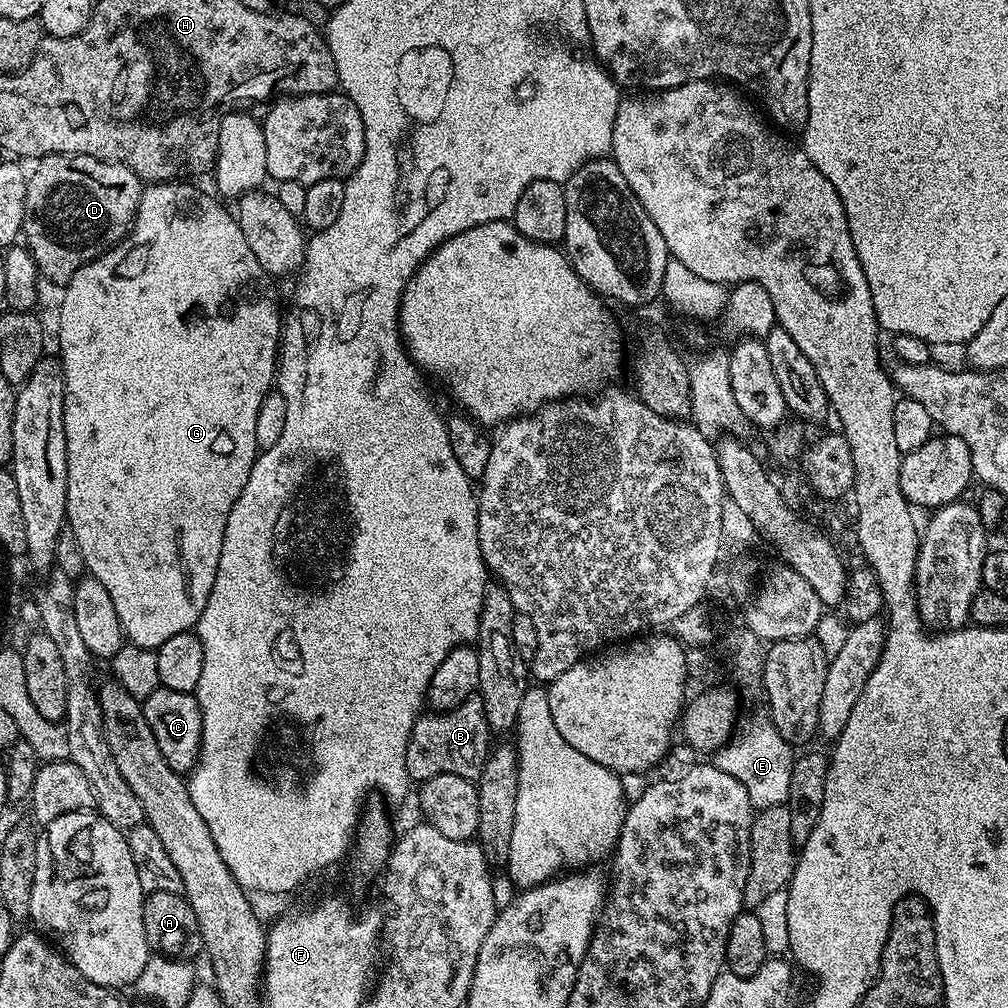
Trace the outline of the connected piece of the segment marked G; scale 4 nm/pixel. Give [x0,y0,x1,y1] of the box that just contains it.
[58,182,282,648]

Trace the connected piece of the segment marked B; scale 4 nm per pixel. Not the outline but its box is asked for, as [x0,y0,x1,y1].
[404,695,488,782]

